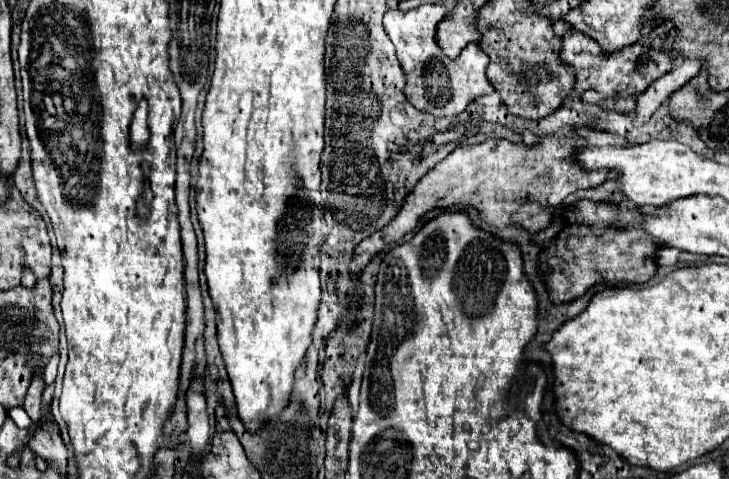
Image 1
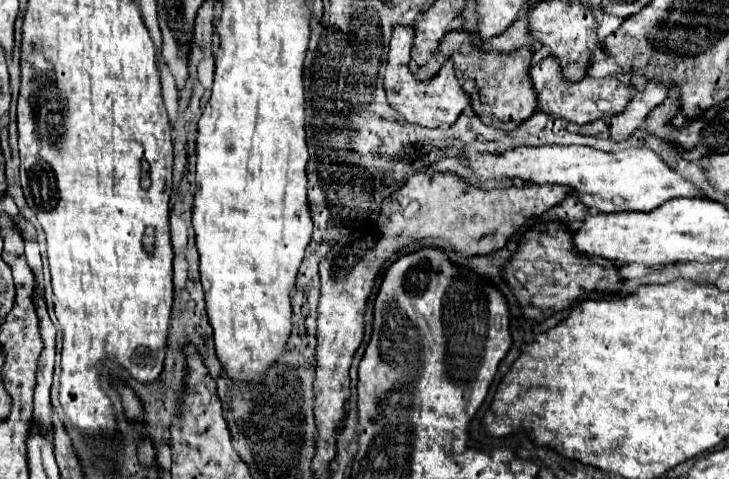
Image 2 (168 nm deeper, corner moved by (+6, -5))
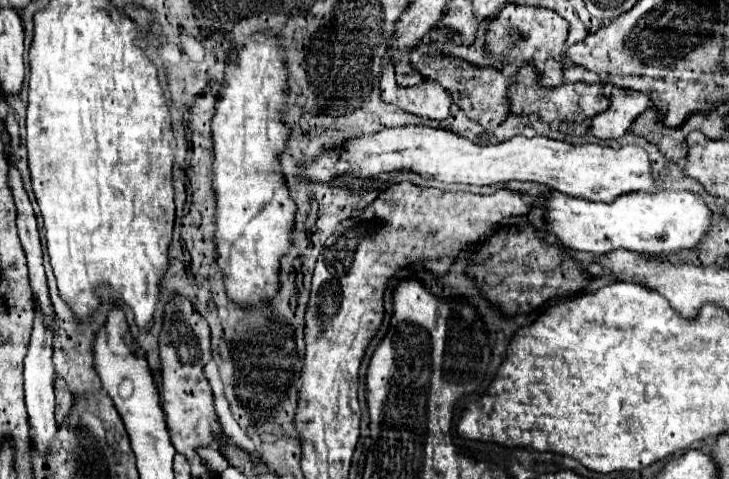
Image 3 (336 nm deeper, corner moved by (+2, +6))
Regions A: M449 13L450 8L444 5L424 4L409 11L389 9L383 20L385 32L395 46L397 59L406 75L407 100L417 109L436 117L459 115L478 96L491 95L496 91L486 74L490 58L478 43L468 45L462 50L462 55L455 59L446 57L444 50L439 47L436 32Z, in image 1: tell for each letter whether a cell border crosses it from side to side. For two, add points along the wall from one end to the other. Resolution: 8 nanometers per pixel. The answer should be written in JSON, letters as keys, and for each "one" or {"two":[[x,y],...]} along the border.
{"A":"one"}

